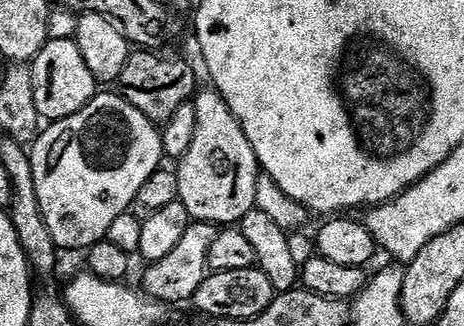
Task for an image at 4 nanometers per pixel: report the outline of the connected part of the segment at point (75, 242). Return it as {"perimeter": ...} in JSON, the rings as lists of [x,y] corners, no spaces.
{"perimeter":[[[99,93],[91,103],[84,105],[84,109],[80,109],[80,113],[53,120],[47,126],[50,128],[47,131],[45,128],[29,148],[40,213],[44,213],[48,233],[52,233],[54,244],[59,249],[66,250],[67,247],[70,251],[81,252],[106,238],[108,229],[112,229],[112,221],[133,208],[140,185],[163,166],[161,130],[121,94],[113,94]]]}

